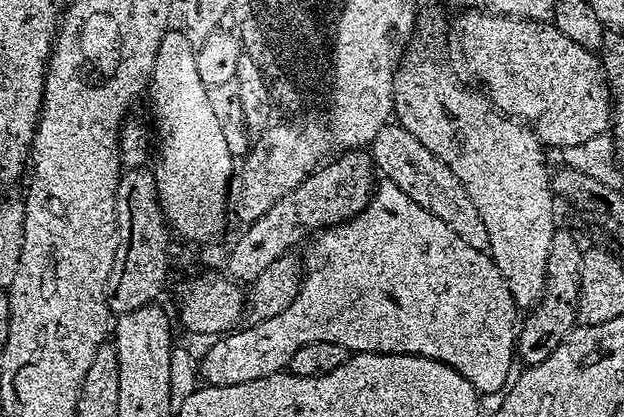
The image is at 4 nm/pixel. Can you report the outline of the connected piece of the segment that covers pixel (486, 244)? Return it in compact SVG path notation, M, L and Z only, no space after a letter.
M396 121L384 124L380 133L376 133L373 143L368 148L374 157L374 164L379 172L382 171L389 182L396 184L412 201L416 201L428 213L440 217L456 237L468 241L472 249L489 252L490 242L488 241L488 229L484 229L484 221L480 213L476 213L476 205L472 205L472 197L468 197L468 189L460 185L460 177L432 153L432 149L424 149L408 129L404 129Z

